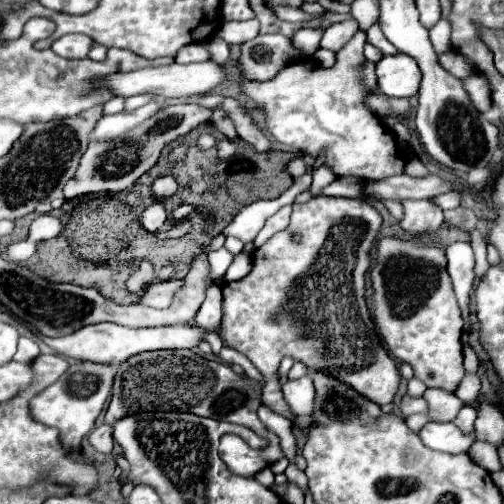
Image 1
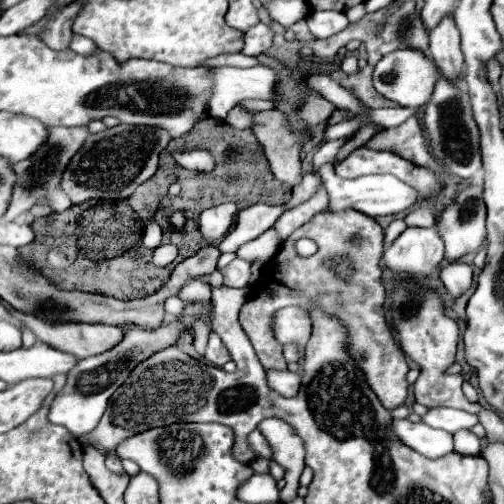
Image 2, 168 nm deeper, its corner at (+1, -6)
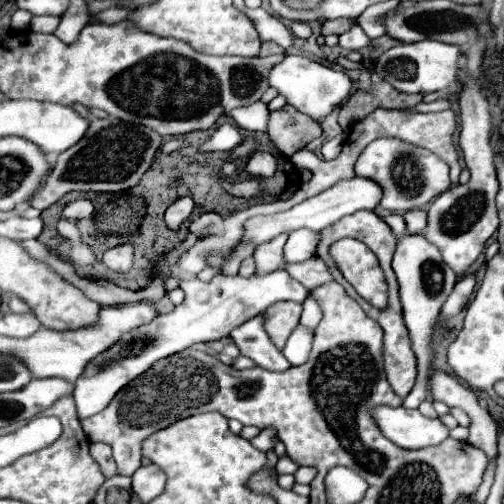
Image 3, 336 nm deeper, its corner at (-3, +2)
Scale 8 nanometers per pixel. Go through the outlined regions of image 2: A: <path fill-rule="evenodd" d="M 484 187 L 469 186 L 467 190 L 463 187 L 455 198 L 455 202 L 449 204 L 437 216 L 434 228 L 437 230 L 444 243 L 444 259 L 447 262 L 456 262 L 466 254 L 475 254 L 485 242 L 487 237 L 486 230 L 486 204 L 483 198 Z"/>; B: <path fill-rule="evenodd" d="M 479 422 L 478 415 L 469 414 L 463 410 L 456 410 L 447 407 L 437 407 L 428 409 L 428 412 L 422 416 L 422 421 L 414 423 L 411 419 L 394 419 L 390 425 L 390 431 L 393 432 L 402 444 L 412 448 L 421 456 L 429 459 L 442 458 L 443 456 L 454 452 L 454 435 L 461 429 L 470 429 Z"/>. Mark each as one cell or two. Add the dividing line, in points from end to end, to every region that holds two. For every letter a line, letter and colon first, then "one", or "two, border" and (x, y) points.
A: one
B: two, border (421, 421), (433, 427), (444, 429), (453, 435)

